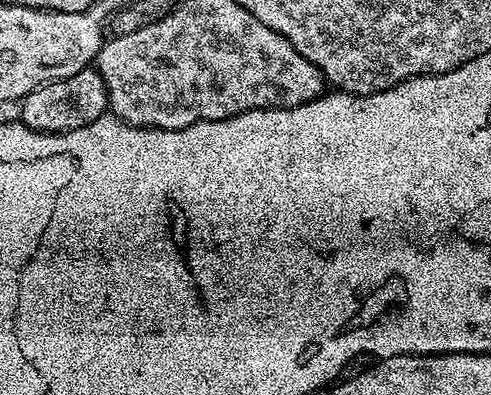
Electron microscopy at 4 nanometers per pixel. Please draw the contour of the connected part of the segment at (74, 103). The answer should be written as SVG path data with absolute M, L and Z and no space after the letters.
M95 69L79 71L74 77L62 77L49 83L43 83L29 95L19 100L19 122L35 131L73 131L82 129L82 125L90 125L90 121L98 121L108 111L108 94L100 72Z

